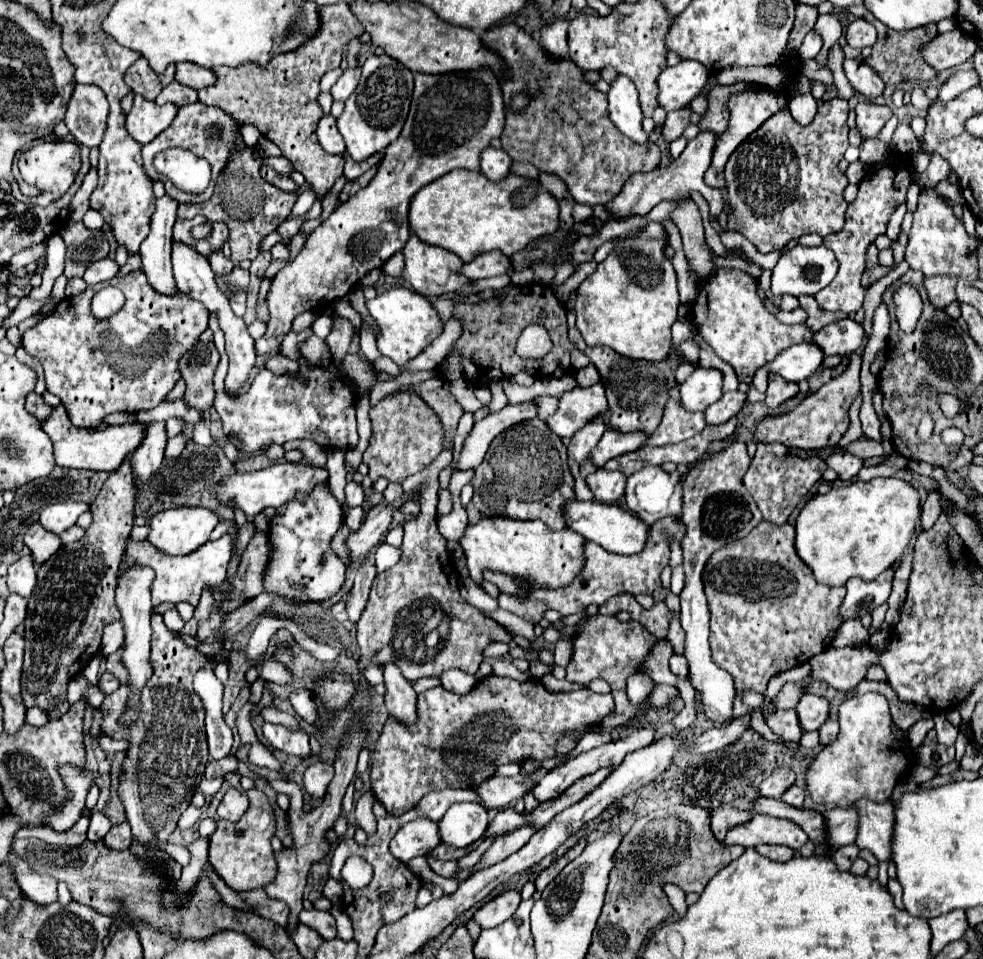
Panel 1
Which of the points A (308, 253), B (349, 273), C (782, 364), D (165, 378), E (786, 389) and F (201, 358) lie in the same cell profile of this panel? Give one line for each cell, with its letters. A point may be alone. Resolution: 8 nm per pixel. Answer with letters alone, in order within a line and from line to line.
A B
C
D
E
F

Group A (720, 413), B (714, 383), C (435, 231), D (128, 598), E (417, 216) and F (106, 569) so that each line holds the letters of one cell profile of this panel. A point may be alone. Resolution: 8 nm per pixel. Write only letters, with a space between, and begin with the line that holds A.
A
B
C E
D
F

